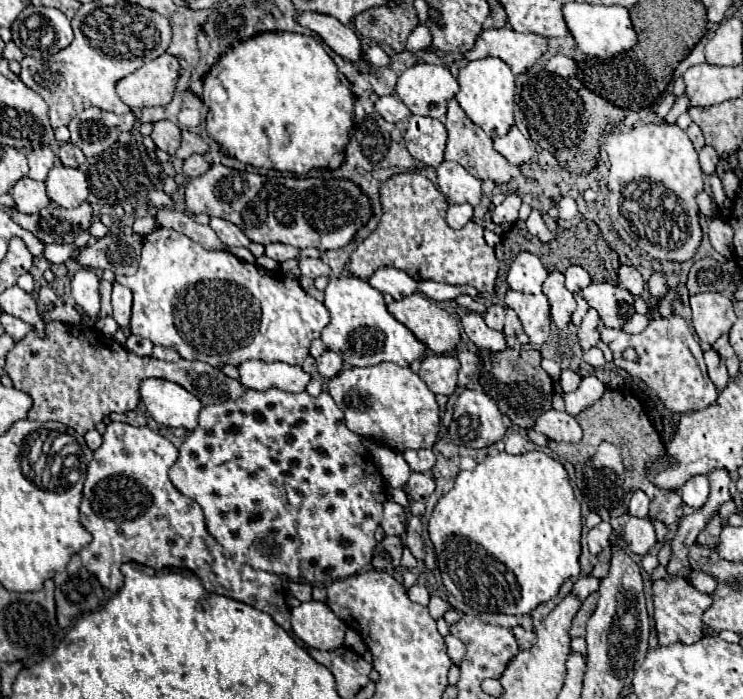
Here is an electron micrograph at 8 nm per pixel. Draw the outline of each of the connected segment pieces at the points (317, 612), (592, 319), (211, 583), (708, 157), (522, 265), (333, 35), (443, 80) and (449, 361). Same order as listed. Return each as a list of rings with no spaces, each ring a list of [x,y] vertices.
[[[312,599],[292,609],[292,631],[304,645],[332,651],[344,645],[346,623],[326,603]]]
[[[588,309],[586,317],[582,319],[580,327],[578,327],[578,339],[582,341],[582,349],[590,349],[592,341],[598,339],[598,333],[596,333],[596,327],[600,323],[600,317],[594,309]]]
[[[112,421],[108,423],[106,433],[102,437],[104,441],[94,451],[94,459],[88,465],[88,473],[84,481],[84,499],[80,505],[80,521],[84,529],[92,533],[90,545],[86,545],[80,551],[82,565],[86,565],[86,569],[90,569],[90,573],[94,573],[98,581],[114,593],[124,585],[124,577],[120,577],[120,565],[126,561],[136,561],[152,569],[164,569],[164,567],[190,569],[202,579],[202,585],[210,593],[218,593],[218,595],[228,593],[228,597],[240,599],[246,605],[266,611],[284,631],[290,633],[290,609],[286,607],[282,595],[284,593],[282,579],[278,575],[266,571],[254,571],[248,565],[238,565],[232,559],[226,559],[222,555],[222,547],[218,545],[218,541],[210,537],[210,533],[206,531],[200,505],[194,499],[182,495],[176,487],[172,489],[172,483],[168,479],[168,469],[174,465],[178,457],[178,449],[166,437],[152,431],[150,427],[134,427],[130,423]]]
[[[704,145],[698,155],[700,155],[700,167],[702,167],[702,171],[706,175],[712,175],[714,169],[716,169],[716,163],[720,161],[720,157],[716,155],[716,151],[710,145]]]
[[[518,253],[508,269],[508,285],[510,289],[522,291],[522,293],[540,293],[542,283],[546,279],[548,271],[540,263],[540,259],[532,253]]]
[[[306,11],[306,13],[296,13],[296,21],[302,27],[308,27],[310,31],[318,33],[322,41],[340,57],[354,63],[362,61],[362,45],[358,35],[350,27],[342,25],[338,19],[330,15]]]
[[[416,63],[396,83],[396,95],[414,113],[442,119],[448,101],[458,93],[458,81],[444,65]]]
[[[428,355],[418,375],[434,393],[452,395],[458,387],[458,359],[454,355]]]

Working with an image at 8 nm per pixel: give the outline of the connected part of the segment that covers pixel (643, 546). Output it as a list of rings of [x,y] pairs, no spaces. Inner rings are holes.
[[[630,517],[622,535],[624,535],[624,541],[626,541],[628,549],[636,555],[646,555],[656,545],[656,533],[654,533],[654,527],[652,527],[650,519]]]

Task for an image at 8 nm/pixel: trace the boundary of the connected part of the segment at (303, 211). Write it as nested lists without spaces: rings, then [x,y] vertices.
[[[212,165],[204,175],[188,181],[186,185],[186,207],[190,213],[206,213],[210,217],[222,217],[238,225],[246,237],[254,243],[286,243],[296,249],[318,247],[318,249],[340,249],[356,239],[356,233],[372,219],[370,197],[350,179],[296,179],[296,177],[264,177],[248,171],[228,169],[224,165]]]

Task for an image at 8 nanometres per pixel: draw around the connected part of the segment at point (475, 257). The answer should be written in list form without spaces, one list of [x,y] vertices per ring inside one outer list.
[[[400,173],[396,177],[390,177],[382,189],[380,189],[380,197],[382,197],[382,223],[380,227],[368,237],[364,239],[352,253],[350,257],[350,271],[352,275],[360,277],[360,279],[368,279],[378,267],[398,267],[402,271],[406,271],[410,277],[414,277],[416,281],[422,279],[432,279],[432,281],[442,281],[442,283],[450,283],[450,285],[472,285],[476,287],[480,293],[484,291],[492,291],[494,289],[494,281],[498,275],[498,267],[500,261],[494,255],[494,249],[486,245],[482,233],[484,229],[470,221],[466,223],[466,227],[454,231],[446,225],[444,217],[446,217],[446,197],[420,173]]]

